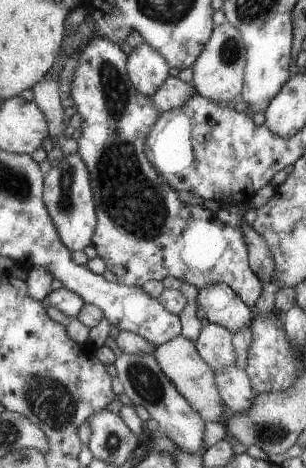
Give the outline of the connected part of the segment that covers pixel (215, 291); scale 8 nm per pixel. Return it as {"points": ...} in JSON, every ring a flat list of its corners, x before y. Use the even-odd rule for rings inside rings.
{"points":[[224,283,199,288,196,302,210,324,223,326,232,335,242,327,249,327,254,316,244,300]]}

